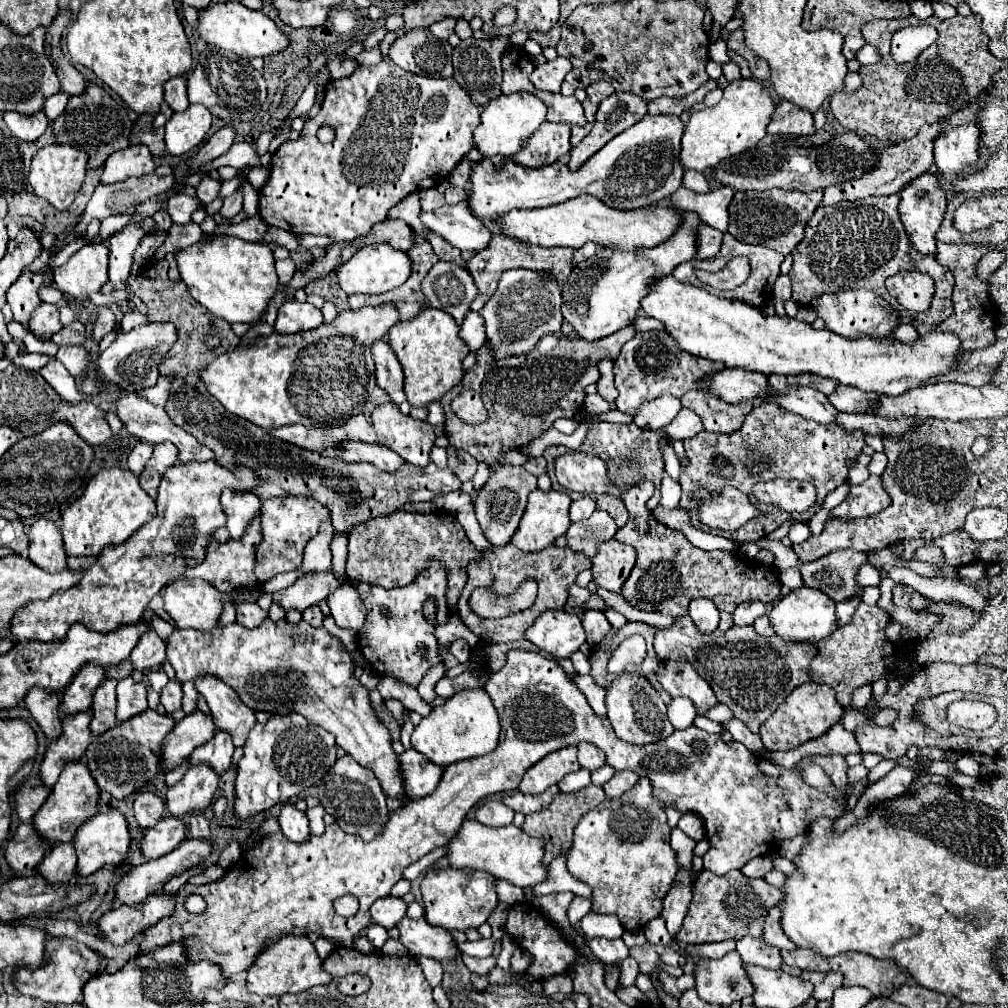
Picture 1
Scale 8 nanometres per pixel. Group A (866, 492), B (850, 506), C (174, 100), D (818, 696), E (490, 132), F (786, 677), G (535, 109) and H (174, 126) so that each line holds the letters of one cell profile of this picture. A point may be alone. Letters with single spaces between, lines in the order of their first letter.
A B
C
D
E G
F
H

